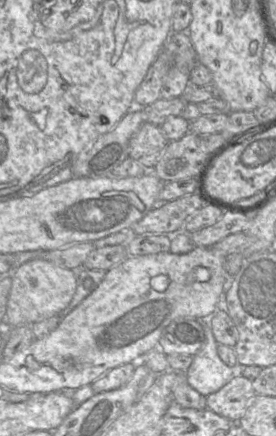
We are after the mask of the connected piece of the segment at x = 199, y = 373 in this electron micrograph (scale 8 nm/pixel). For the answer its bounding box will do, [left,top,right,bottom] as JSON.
[185,317,232,397]

